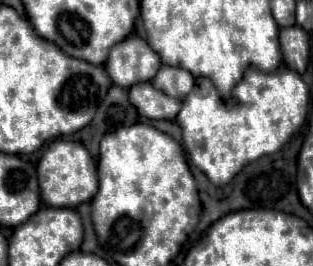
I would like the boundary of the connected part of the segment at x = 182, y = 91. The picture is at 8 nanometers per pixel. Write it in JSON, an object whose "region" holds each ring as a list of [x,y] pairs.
{"region":[[[162,66],[160,72],[156,74],[156,80],[152,80],[152,84],[172,98],[184,100],[188,92],[194,88],[194,76],[182,68]]]}

